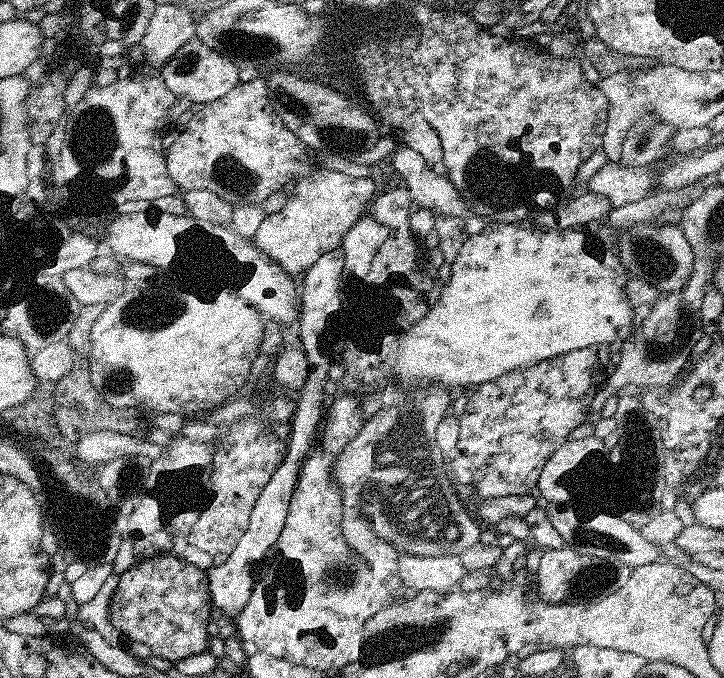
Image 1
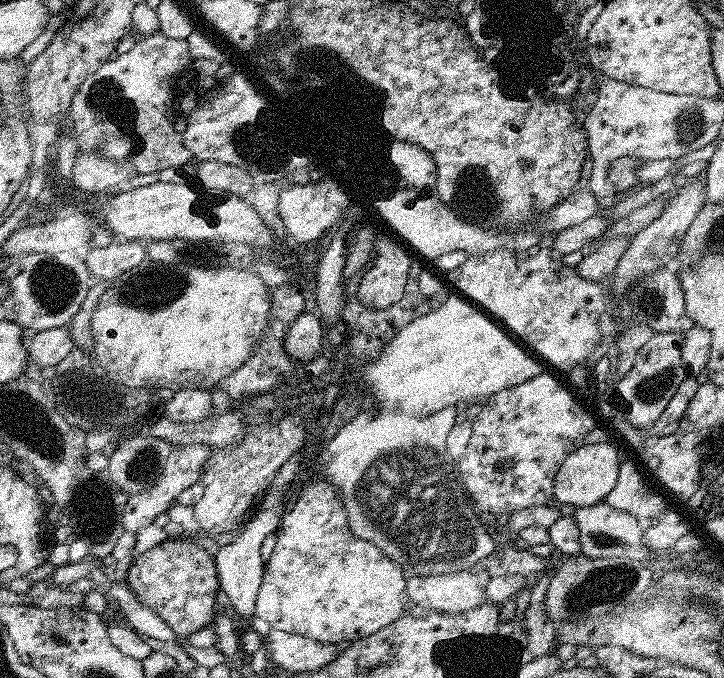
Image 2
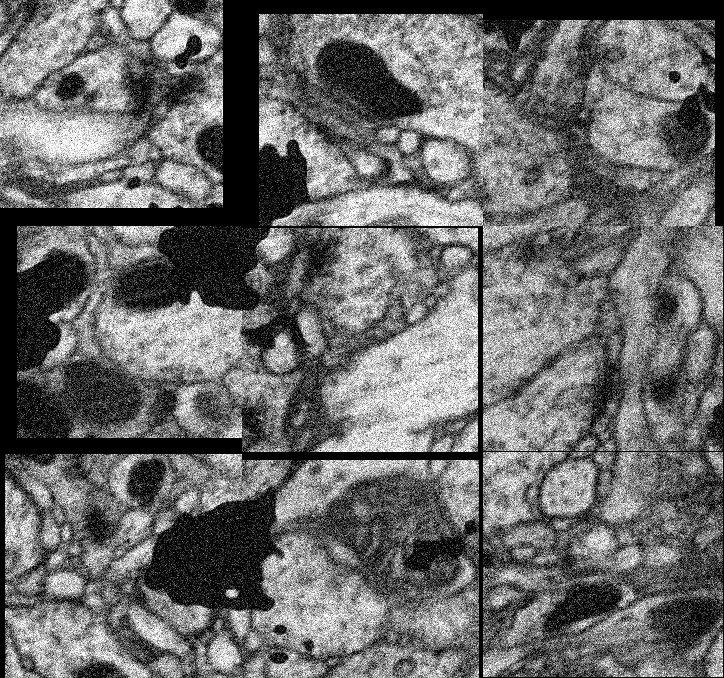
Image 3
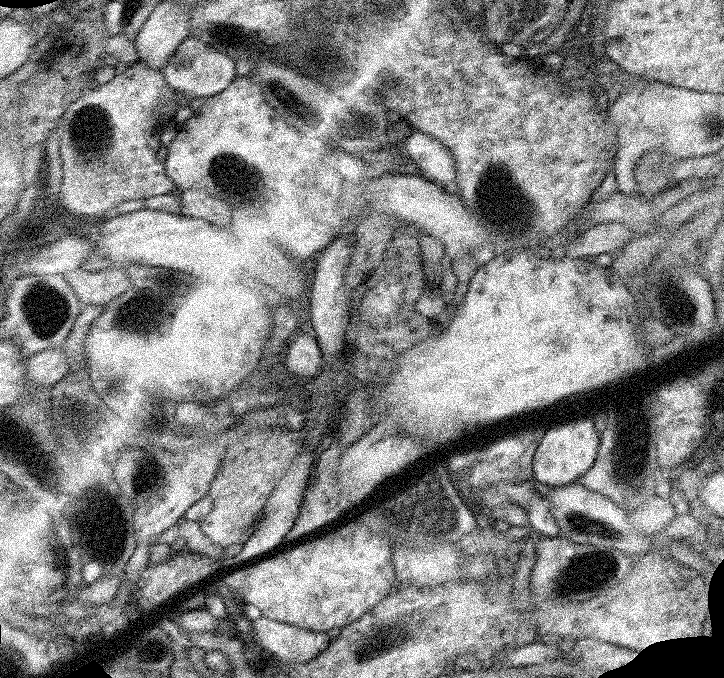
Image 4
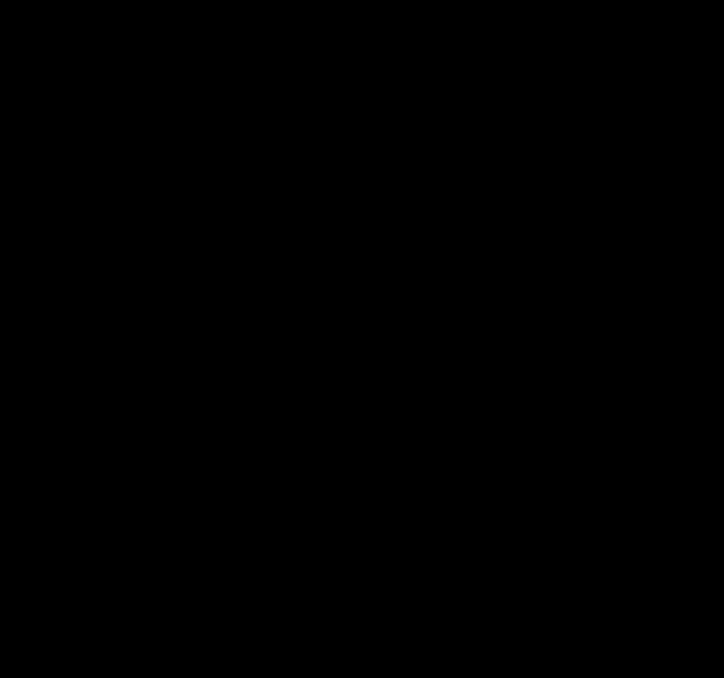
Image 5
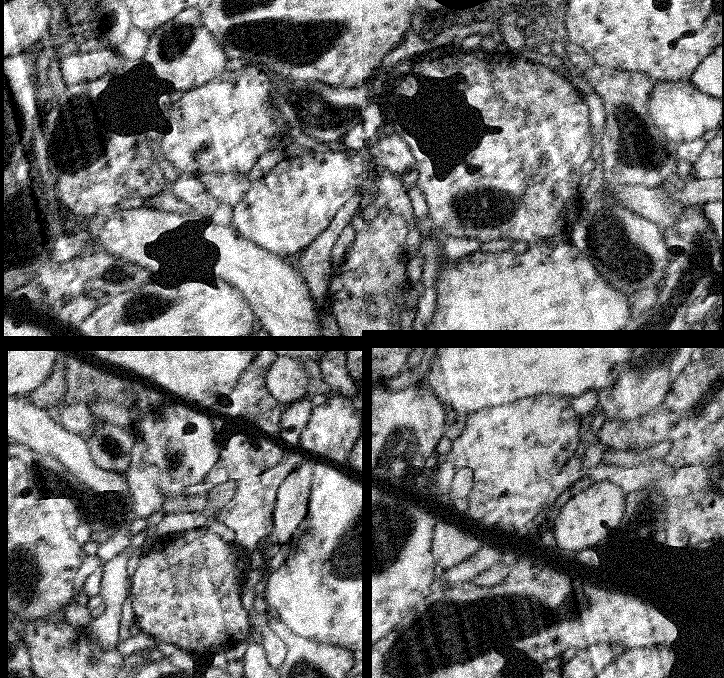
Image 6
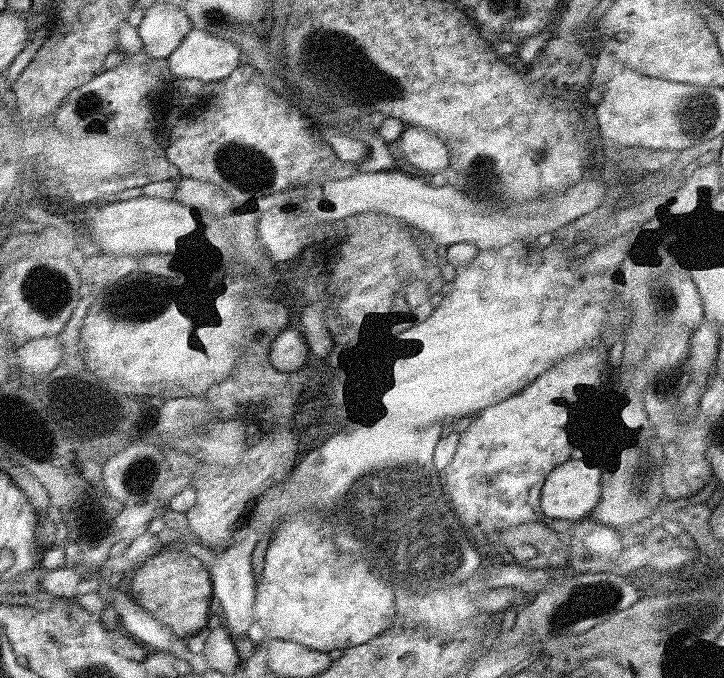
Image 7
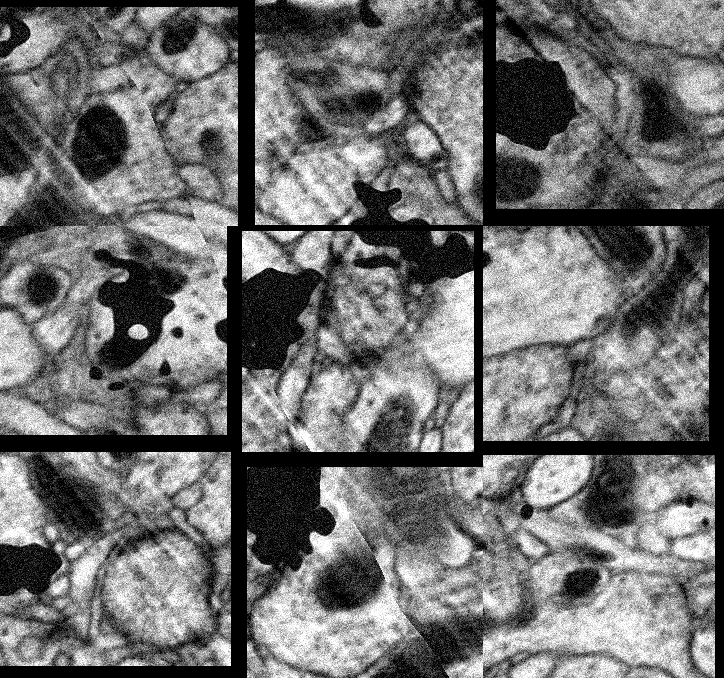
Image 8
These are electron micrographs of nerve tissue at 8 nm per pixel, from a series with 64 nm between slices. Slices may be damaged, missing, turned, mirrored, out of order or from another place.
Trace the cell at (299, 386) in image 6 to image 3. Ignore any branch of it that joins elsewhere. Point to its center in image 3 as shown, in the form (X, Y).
(281, 356)

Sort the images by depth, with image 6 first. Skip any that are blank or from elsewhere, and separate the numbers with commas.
6, 8, 1, 4, 2, 7, 3

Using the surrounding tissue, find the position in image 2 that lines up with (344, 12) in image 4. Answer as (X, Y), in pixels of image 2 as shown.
(336, 11)

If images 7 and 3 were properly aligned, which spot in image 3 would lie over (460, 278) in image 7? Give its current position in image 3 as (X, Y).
(454, 279)

